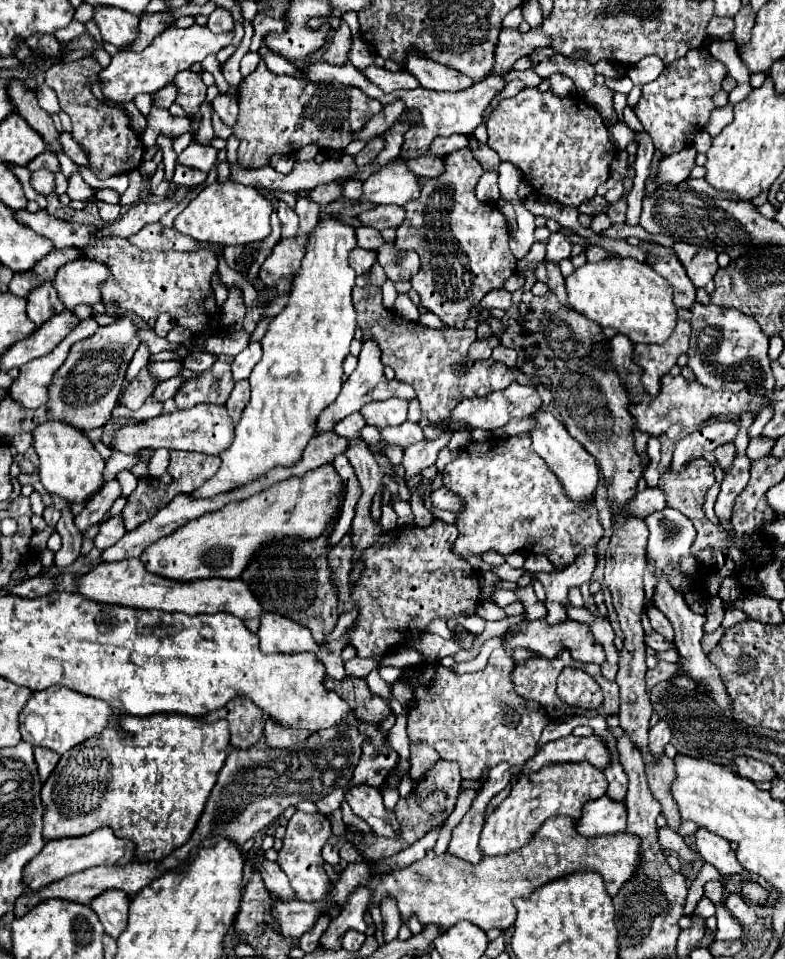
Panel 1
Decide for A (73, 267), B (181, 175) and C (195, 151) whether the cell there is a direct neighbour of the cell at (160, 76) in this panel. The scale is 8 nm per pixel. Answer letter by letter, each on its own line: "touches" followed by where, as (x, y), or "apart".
A: apart
B: apart
C: apart

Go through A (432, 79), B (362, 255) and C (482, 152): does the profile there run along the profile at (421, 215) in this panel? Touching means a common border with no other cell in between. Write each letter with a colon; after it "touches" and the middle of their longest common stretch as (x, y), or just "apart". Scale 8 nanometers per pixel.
A: apart
B: apart
C: touches (477, 159)

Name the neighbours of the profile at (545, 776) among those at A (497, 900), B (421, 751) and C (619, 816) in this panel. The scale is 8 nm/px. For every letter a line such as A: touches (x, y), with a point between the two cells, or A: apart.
A: touches (532, 838)
B: apart
C: touches (586, 802)

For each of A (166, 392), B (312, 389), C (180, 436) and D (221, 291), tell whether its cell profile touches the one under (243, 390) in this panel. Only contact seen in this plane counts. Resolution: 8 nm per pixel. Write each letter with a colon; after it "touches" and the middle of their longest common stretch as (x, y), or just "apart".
A: apart
B: touches (247, 403)
C: touches (229, 414)
D: apart

